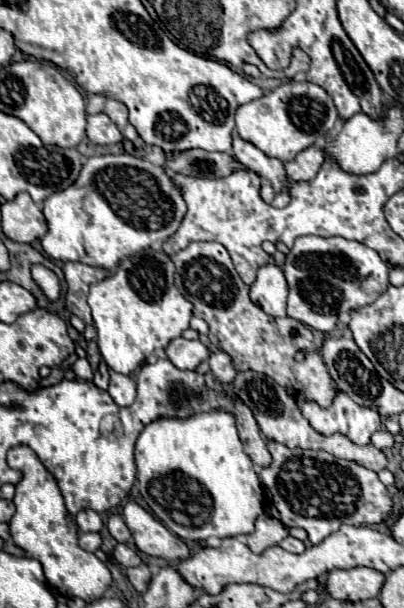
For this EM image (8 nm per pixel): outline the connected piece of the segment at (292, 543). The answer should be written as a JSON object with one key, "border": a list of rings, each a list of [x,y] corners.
{"border":[[[285,537],[281,543],[279,543],[279,547],[281,549],[285,549],[285,551],[289,551],[289,553],[303,553],[305,551],[305,545],[299,541],[299,539],[295,539],[295,537]]]}

